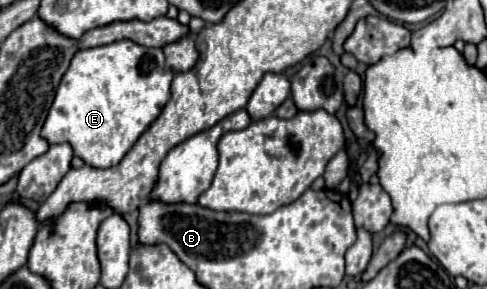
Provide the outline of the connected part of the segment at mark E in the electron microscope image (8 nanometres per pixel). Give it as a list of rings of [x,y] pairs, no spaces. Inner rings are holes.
[[[114,42],[110,46],[78,50],[56,90],[56,98],[42,126],[42,138],[48,144],[68,142],[74,154],[82,158],[88,166],[112,168],[126,156],[126,152],[134,146],[140,134],[160,116],[164,104],[170,98],[172,78],[174,72],[166,68],[164,52],[160,48],[146,48],[134,42]]]

